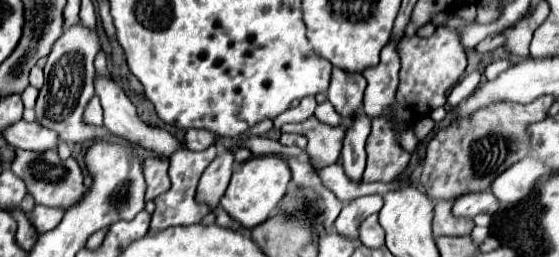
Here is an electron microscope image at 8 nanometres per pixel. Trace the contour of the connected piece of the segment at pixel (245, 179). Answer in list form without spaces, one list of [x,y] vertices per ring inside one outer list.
[[[255,156],[245,160],[239,170],[233,172],[229,186],[225,190],[225,194],[221,196],[219,206],[233,218],[237,220],[243,228],[251,230],[257,224],[265,222],[269,218],[269,214],[275,210],[277,202],[283,198],[283,192],[287,190],[291,180],[291,172],[287,168],[287,162],[281,160],[279,156]]]

